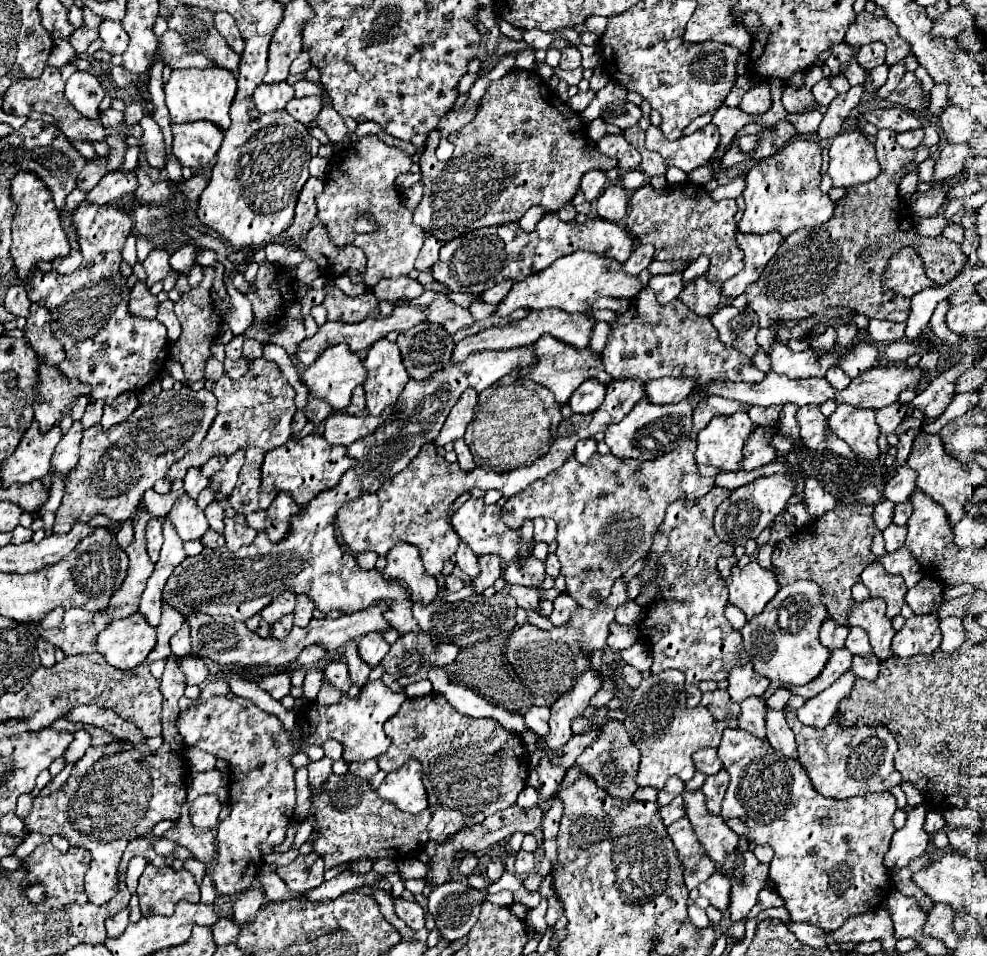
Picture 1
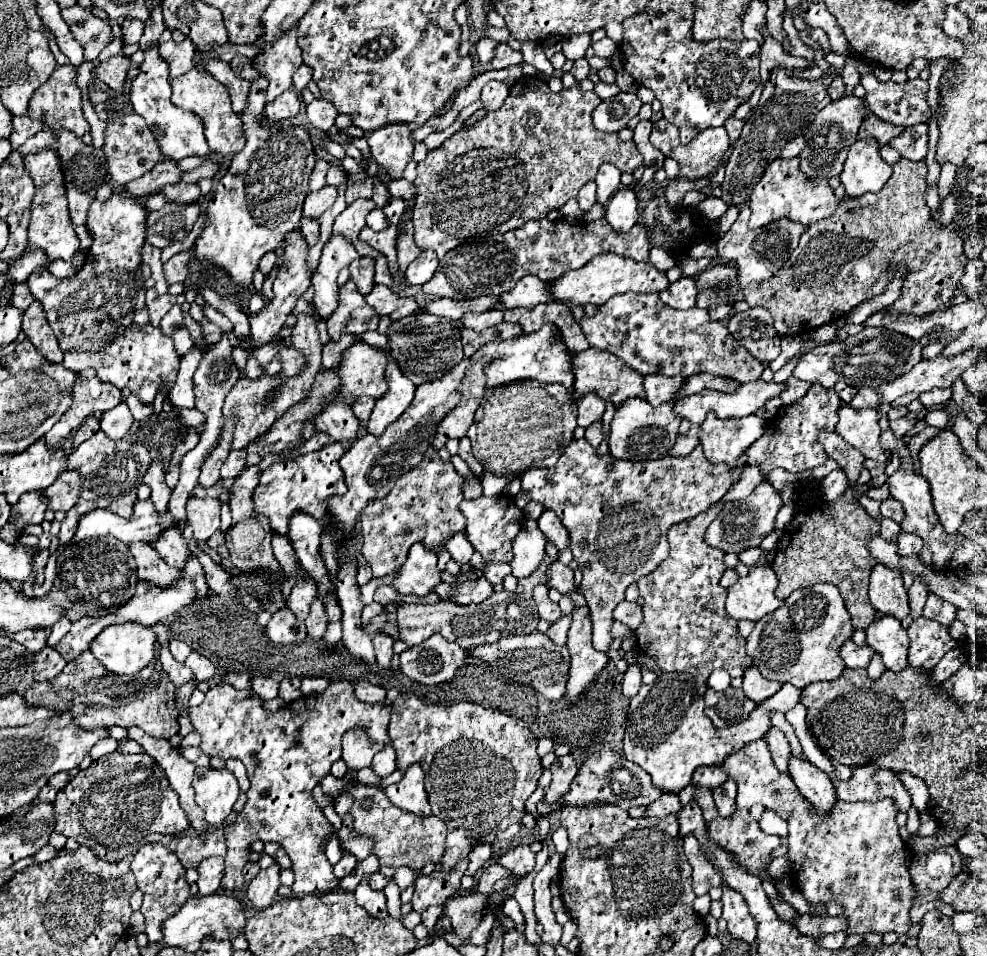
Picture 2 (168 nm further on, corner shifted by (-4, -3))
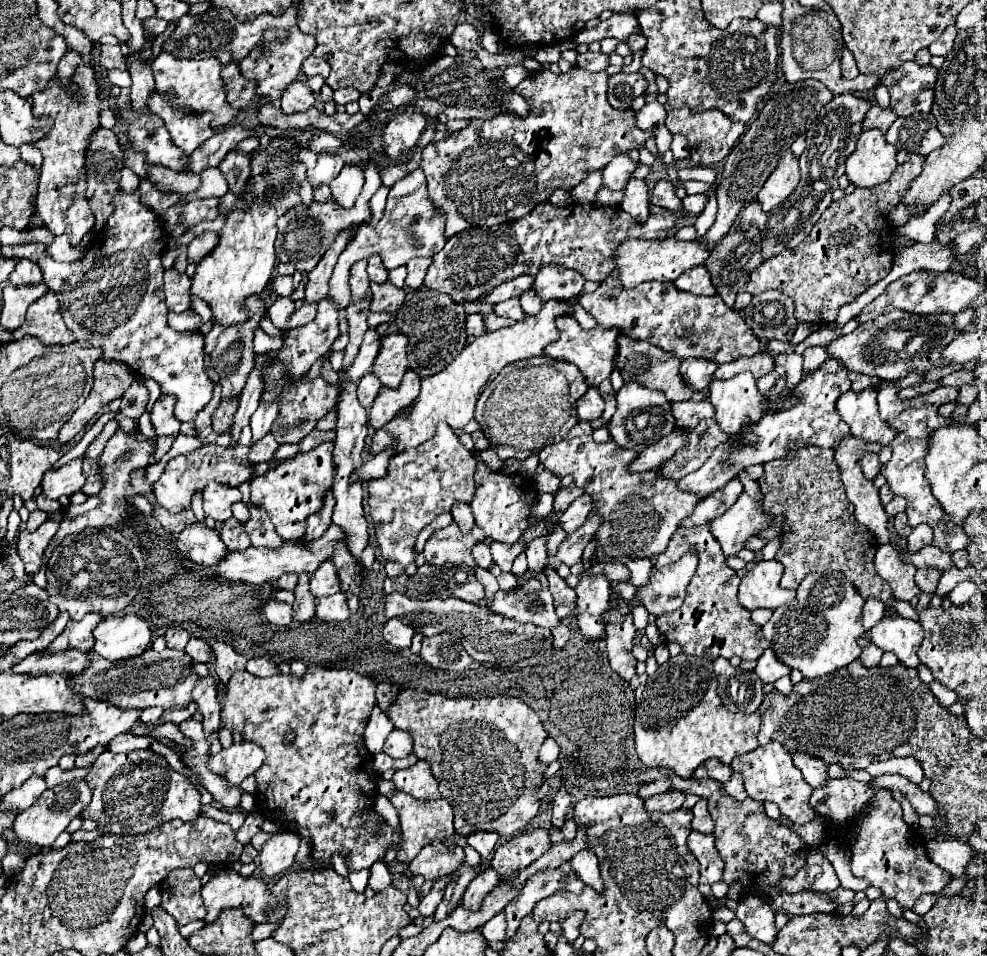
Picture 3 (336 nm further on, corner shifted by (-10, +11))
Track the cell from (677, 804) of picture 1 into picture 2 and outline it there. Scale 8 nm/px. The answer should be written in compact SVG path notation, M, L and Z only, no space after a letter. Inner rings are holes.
M696 801L684 805L678 813L678 823L680 823L680 835L688 835L694 833L698 837L698 841L702 843L702 851L704 851L704 831L706 831L706 823L702 817L702 809Z

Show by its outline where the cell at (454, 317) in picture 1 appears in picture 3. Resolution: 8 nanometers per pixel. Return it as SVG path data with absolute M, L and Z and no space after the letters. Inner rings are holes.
M512 297L512 299L508 299L508 301L498 303L496 309L494 309L494 313L496 313L496 315L502 315L502 317L510 317L510 319L514 319L514 321L522 321L522 319L526 317L526 313L524 313L522 307L520 307L520 299L518 299L518 297Z

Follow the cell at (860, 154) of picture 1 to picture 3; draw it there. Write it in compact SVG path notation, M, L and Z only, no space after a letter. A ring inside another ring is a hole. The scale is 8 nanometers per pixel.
M870 129L860 135L856 151L848 157L846 177L852 185L866 189L886 183L896 167L894 145L886 143L880 129Z

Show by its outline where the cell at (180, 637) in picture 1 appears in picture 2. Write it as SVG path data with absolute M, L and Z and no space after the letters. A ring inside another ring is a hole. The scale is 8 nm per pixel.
M172 639L170 641L170 653L176 657L176 661L184 661L192 653L192 647L188 643L184 643L184 641Z

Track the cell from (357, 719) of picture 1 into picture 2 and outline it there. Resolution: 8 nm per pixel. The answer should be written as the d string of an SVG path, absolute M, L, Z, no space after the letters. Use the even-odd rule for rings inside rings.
M334 681L324 693L304 695L274 715L264 713L262 701L254 693L236 691L230 683L208 689L204 703L190 707L188 719L202 737L200 749L210 757L240 759L246 765L252 785L246 791L248 801L244 809L234 823L224 827L228 855L222 887L226 891L244 887L242 867L248 863L254 841L276 841L284 847L294 863L292 867L300 881L300 895L328 893L338 885L322 849L322 843L328 839L328 833L334 833L334 827L312 799L312 789L326 773L330 773L332 763L340 759L340 739L344 731L361 727L376 743L391 745L388 735L390 715L392 705L386 705L384 701L376 705L358 701L350 681Z

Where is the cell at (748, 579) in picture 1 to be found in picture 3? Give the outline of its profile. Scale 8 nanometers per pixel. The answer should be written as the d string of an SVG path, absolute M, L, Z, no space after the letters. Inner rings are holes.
M758 561L754 569L746 573L740 585L738 601L742 601L742 607L746 609L778 609L780 605L786 605L794 601L794 591L780 587L780 577L784 573L784 567L778 561Z

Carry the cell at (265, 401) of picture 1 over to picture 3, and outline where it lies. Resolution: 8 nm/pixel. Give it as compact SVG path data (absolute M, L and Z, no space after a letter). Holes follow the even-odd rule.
M342 229L338 233L338 237L334 239L334 243L324 253L324 257L320 259L320 263L314 267L314 271L308 273L306 301L322 301L328 295L328 281L330 281L332 269L334 269L340 253L346 249L350 239L352 239L352 235L348 233L348 229Z

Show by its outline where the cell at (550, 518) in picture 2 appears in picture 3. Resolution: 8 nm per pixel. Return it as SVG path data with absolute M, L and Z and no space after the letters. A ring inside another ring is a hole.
M590 495L578 497L578 501L574 501L574 505L570 505L570 509L566 509L566 513L562 515L560 527L562 527L568 535L574 533L574 531L588 519L588 515L592 513L592 507L594 507L594 499L592 499Z

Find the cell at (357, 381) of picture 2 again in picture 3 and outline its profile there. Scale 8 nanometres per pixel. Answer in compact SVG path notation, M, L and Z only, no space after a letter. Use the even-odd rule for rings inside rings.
M392 333L382 339L382 349L372 365L372 371L382 381L382 385L398 387L402 383L402 377L410 367L406 359L406 347L408 337L402 333Z

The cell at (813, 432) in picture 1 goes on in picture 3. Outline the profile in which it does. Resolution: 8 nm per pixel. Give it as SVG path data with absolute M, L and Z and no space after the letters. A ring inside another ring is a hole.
M866 453L866 457L862 457L862 469L864 469L864 475L868 479L874 479L882 469L882 463L878 461L878 455L876 453Z

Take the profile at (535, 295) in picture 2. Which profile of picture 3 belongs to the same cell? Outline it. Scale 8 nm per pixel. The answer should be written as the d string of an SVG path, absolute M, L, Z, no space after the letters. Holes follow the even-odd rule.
M546 265L540 269L534 281L534 291L542 301L558 299L570 301L582 293L586 279L572 269L562 269L558 265Z

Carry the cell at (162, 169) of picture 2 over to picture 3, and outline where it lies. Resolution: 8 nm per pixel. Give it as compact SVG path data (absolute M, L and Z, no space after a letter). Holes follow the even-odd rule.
M234 125L214 133L204 145L190 155L190 171L202 173L206 167L218 167L220 161L230 153L242 139L248 139L254 131L250 127Z

